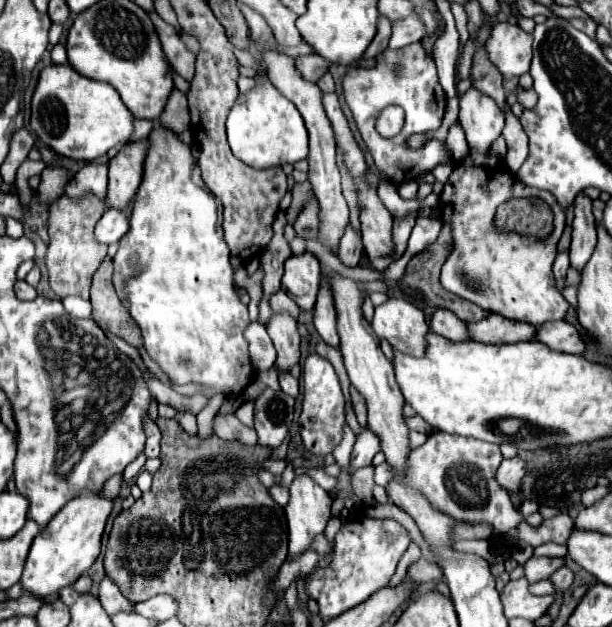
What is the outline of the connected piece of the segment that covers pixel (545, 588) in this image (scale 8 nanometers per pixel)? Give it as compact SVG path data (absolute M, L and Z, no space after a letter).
M540 580L540 582L530 584L530 592L538 594L538 596L544 596L544 594L556 594L556 588L550 580Z

